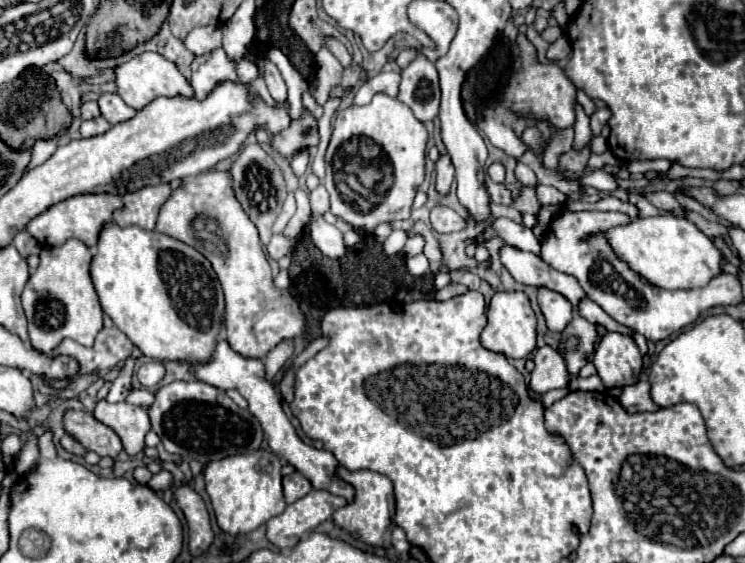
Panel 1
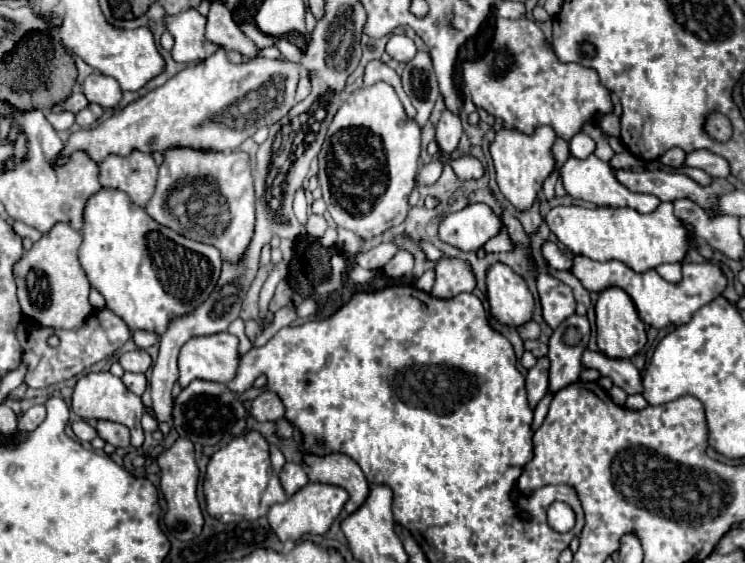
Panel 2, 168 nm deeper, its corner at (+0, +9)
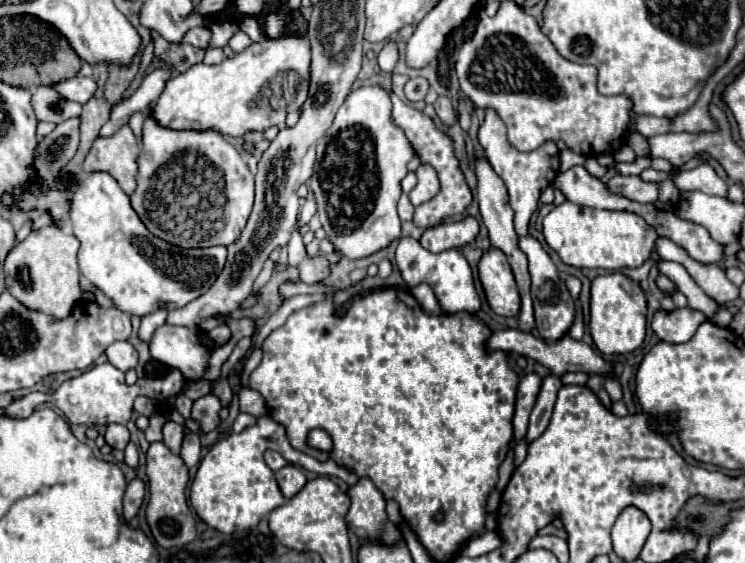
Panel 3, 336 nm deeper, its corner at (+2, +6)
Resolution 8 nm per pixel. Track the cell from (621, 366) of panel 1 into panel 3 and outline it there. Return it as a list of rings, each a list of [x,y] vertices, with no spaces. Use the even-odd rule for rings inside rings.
[[[621,273],[597,277],[591,283],[591,321],[589,331],[603,355],[621,355],[635,351],[645,339],[647,299],[639,283],[629,281]]]

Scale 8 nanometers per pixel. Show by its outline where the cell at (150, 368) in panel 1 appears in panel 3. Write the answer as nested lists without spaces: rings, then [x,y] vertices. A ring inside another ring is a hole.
[[[117,341],[113,345],[107,347],[107,359],[111,365],[115,365],[119,371],[129,371],[135,369],[139,363],[139,355],[135,351],[135,347],[127,341]]]

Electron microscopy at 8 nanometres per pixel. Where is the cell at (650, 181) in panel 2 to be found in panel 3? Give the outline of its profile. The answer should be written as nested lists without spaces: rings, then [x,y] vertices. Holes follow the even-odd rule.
[[[617,173],[607,181],[607,185],[613,193],[625,195],[625,197],[629,197],[633,201],[639,201],[639,203],[653,203],[659,197],[659,185],[657,183],[647,183],[637,175]]]

